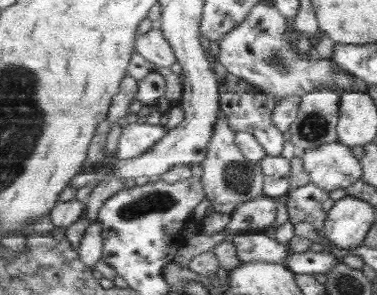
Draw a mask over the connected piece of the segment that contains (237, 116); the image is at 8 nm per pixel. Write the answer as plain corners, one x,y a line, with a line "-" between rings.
231,72
220,78
220,89
222,111
228,119
231,129
237,133
240,131
253,133
267,148
267,153
273,157
283,155
288,134
281,131
274,120
274,113
279,103
277,99
267,93
261,93
254,85

